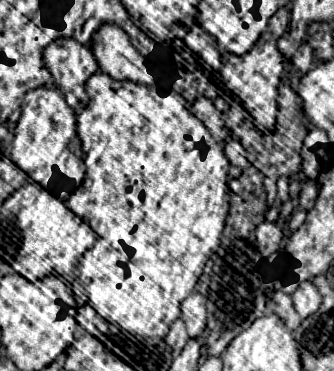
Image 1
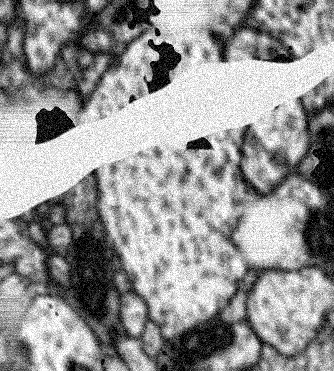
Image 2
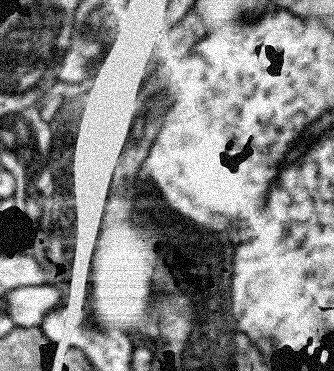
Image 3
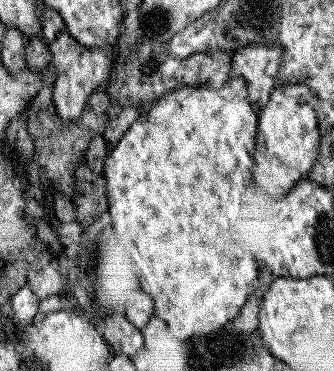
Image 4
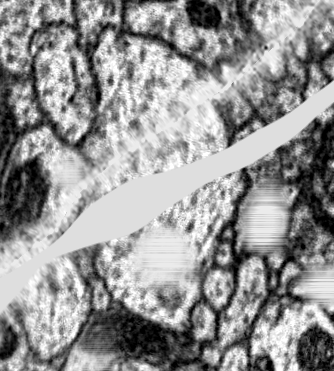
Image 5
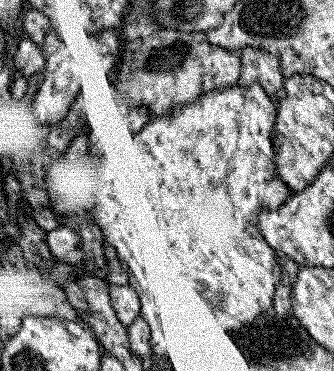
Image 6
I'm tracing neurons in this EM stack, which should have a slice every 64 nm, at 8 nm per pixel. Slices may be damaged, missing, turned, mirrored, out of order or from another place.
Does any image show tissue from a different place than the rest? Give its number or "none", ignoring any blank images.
3

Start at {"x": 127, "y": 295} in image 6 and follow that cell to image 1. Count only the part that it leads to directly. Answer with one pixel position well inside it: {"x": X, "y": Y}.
{"x": 193, "y": 308}

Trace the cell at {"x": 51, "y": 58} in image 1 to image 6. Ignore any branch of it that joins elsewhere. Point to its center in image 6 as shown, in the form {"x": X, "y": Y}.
{"x": 256, "y": 66}

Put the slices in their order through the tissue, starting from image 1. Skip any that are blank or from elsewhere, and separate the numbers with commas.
1, 2, 4, 5, 6

